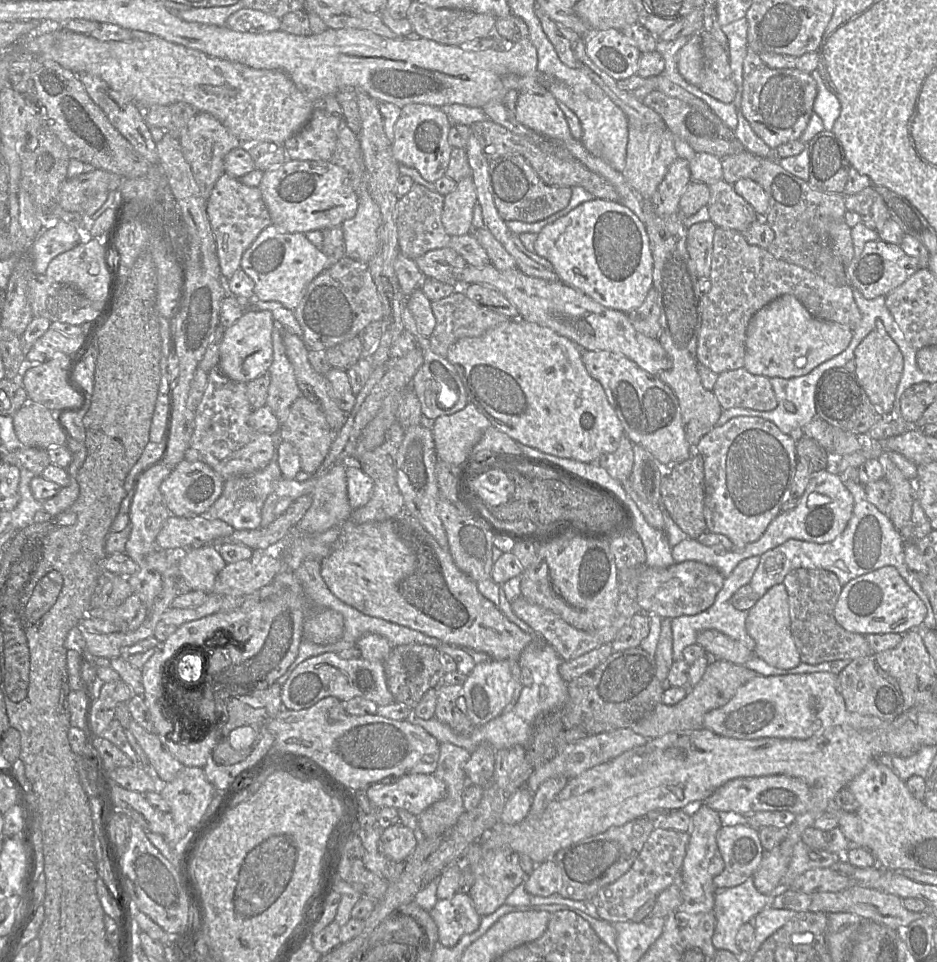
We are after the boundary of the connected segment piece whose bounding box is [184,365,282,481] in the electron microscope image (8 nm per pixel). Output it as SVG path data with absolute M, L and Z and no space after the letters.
M217 365L208 373L208 383L194 418L194 431L184 459L201 461L209 465L224 481L242 475L248 475L264 469L280 445L280 432L266 434L253 429L248 421L254 411L247 396L247 384L228 378Z

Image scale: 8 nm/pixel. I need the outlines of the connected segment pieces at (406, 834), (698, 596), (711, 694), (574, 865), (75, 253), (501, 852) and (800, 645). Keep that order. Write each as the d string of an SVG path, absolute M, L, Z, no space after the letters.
M401 822L381 830L382 852L391 863L405 859L418 844L414 831Z
M698 561L674 563L666 568L643 565L643 572L637 590L637 602L646 614L657 614L661 618L675 618L682 615L696 615L708 609L723 587L725 577L713 566Z
M727 660L711 661L701 680L693 687L688 687L684 699L675 705L659 703L645 718L631 726L634 732L648 739L658 738L672 732L691 731L703 727L704 716L711 710L727 704L738 689L759 676L745 665L739 665Z
M645 816L585 838L557 852L553 859L560 869L558 894L567 899L591 901L601 888L613 883L631 868L657 827L655 821Z
M103 236L80 242L74 248L53 258L45 275L55 282L76 288L92 301L103 302L105 297L108 297L113 282L113 271L108 263L107 254L108 247Z
M510 848L488 851L470 870L475 882L469 895L482 917L505 904L507 897L528 876L521 868L520 855Z
M799 568L787 574L782 584L788 593L791 632L801 662L817 665L835 660L854 660L874 653L866 636L848 632L837 623L834 609L844 586L833 572Z

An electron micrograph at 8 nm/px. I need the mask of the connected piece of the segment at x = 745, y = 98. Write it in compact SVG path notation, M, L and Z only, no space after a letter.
M751 46L743 63L741 109L752 130L771 149L799 140L806 129L817 95L817 84L810 73L797 68L770 68Z

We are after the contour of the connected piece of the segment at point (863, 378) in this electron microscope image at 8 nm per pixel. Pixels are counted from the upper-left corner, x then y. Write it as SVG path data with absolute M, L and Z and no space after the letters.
M884 329L871 331L858 345L854 352L855 374L871 403L884 415L893 412L893 404L898 383L901 379L904 359L895 341Z

